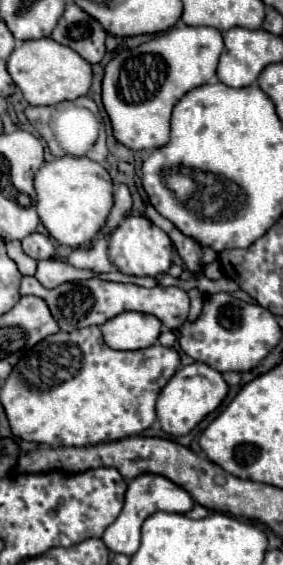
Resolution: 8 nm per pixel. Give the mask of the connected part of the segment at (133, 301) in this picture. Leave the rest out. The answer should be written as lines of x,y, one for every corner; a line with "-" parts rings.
24,276
22,278
22,286
20,286
20,294
32,294
42,298
54,320
58,322
60,330
76,330
76,328
84,328
84,326
100,326
106,320
128,312
128,310
136,310
136,312
144,312
144,314
152,314
156,316
162,326
170,328
170,330
178,330
190,312
190,298
188,292
184,292
178,286
156,286
156,288
142,288
136,284
122,284
122,282
110,282
110,280
102,280
102,278
88,278
88,280
80,280
80,282
66,282
60,284
58,288
44,288
34,276

